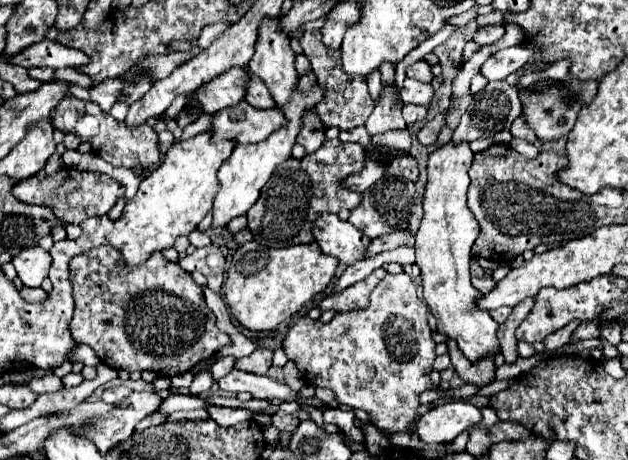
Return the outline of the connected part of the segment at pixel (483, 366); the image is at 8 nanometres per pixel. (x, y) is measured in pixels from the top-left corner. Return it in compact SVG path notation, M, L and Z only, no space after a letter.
M448 340L448 354L452 358L452 366L456 374L466 382L466 384L476 384L476 386L488 386L496 380L496 366L490 358L484 358L484 362L468 362L464 358L462 350L456 346L456 342Z

